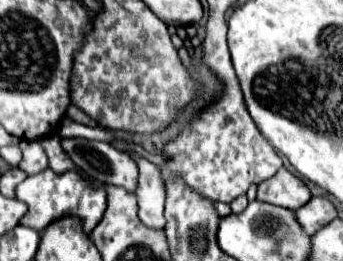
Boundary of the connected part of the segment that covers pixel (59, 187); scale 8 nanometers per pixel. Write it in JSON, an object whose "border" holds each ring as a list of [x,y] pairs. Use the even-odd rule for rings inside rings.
{"border":[[[45,169],[37,175],[29,175],[19,187],[17,187],[17,199],[27,203],[29,211],[23,215],[21,225],[31,227],[35,231],[43,231],[49,223],[53,223],[55,219],[61,219],[65,215],[75,215],[81,219],[83,223],[83,231],[89,235],[95,225],[101,221],[103,213],[105,213],[105,191],[101,189],[93,189],[87,181],[83,181],[79,177],[79,173],[75,171],[67,171],[63,175],[53,173],[51,169]]]}

